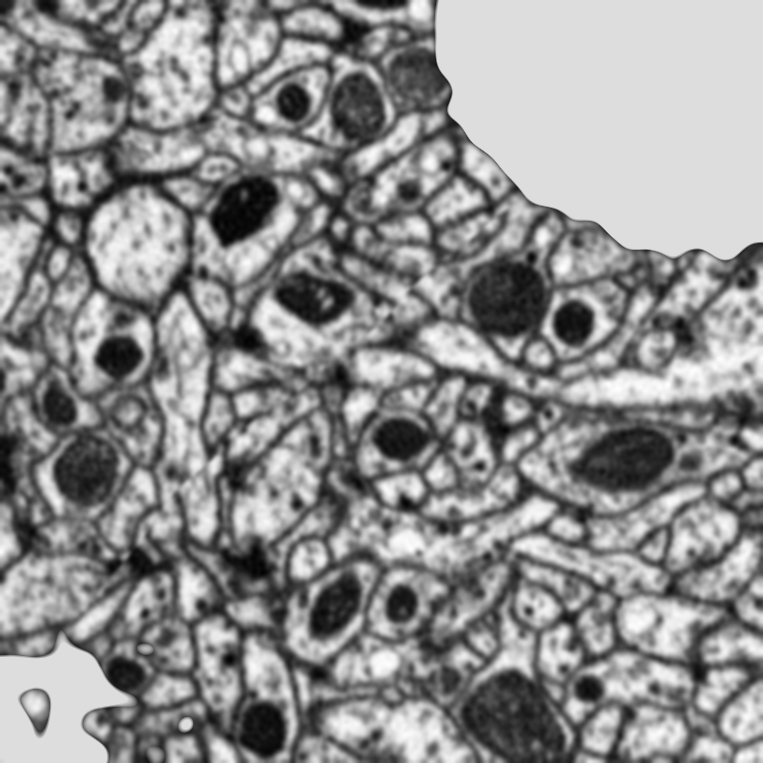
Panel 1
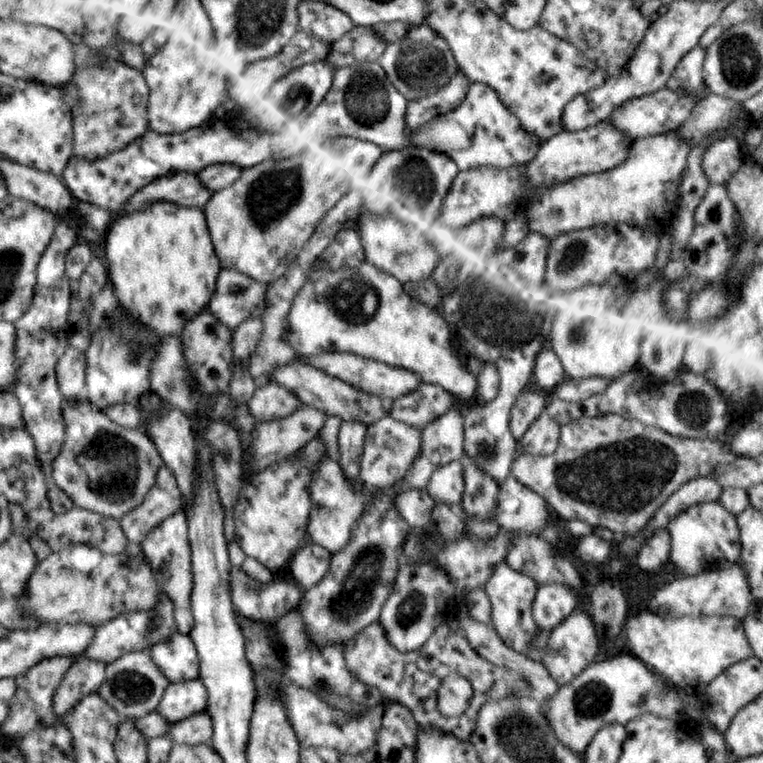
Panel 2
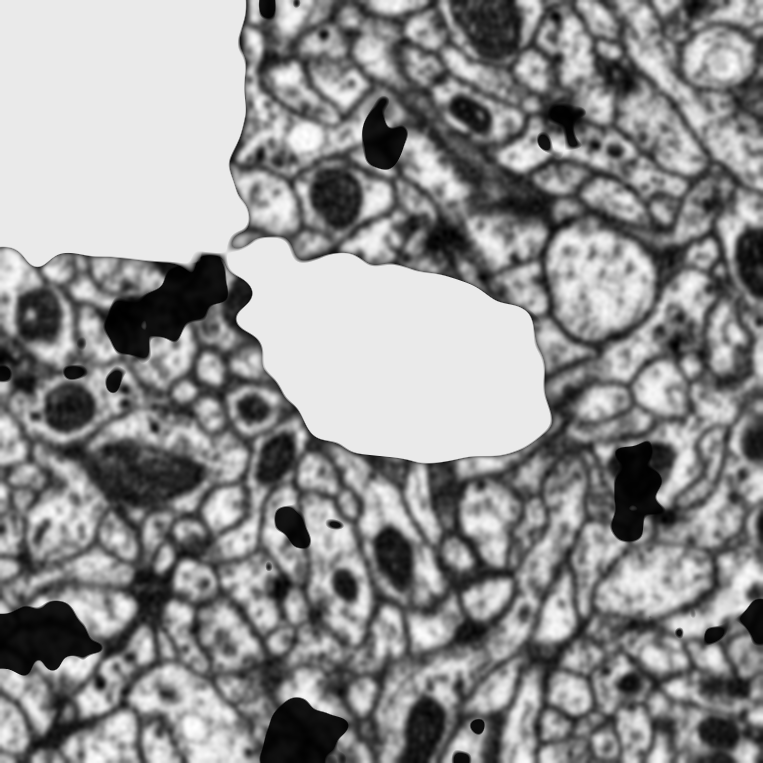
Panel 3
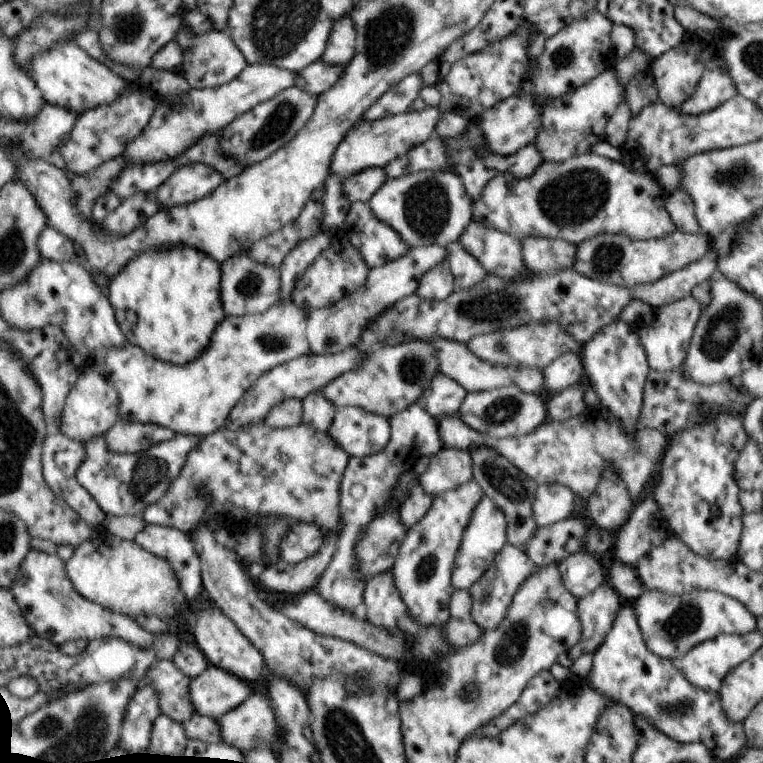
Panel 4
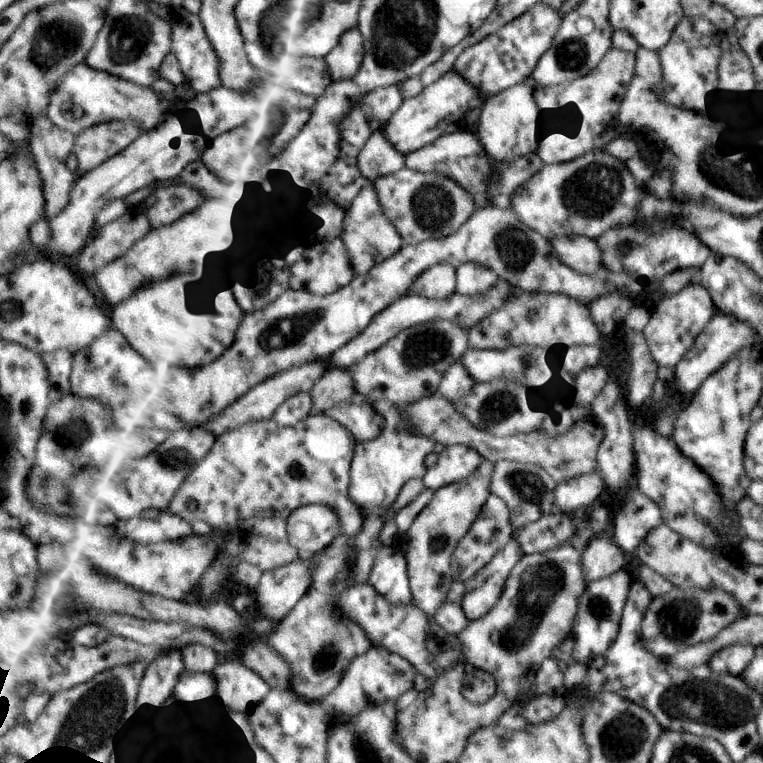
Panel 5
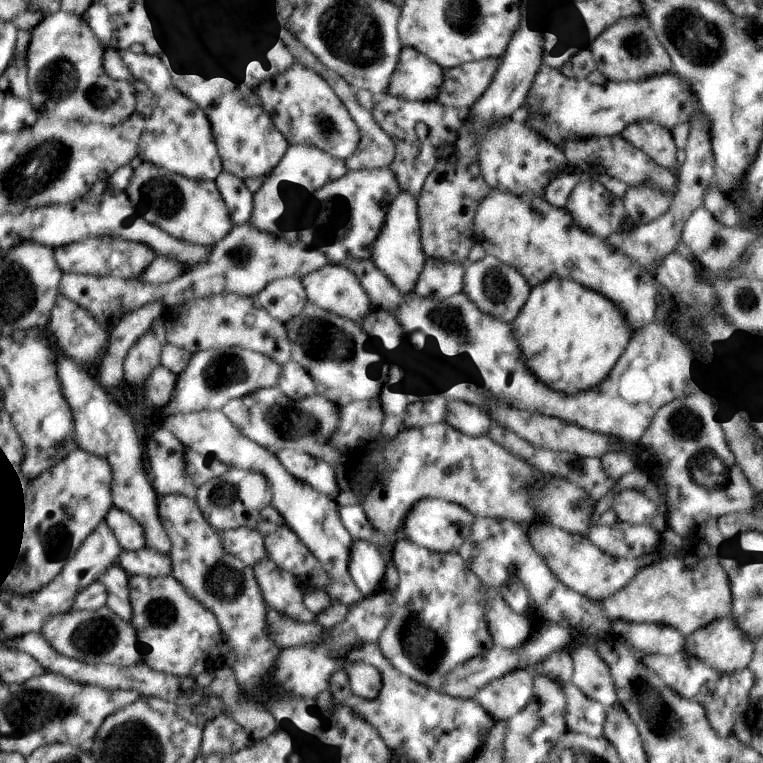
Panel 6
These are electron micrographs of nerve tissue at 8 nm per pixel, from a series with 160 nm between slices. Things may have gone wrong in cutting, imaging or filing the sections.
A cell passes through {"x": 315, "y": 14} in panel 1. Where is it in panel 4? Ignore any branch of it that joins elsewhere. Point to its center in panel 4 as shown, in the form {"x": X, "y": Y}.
{"x": 342, "y": 51}

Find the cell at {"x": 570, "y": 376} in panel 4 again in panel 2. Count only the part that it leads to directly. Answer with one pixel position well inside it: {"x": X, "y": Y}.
{"x": 548, "y": 373}

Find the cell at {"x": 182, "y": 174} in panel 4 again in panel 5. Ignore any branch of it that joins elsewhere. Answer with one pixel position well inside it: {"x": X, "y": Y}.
{"x": 172, "y": 202}

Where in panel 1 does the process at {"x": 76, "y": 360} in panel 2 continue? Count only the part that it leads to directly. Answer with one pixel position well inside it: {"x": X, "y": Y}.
{"x": 57, "y": 402}

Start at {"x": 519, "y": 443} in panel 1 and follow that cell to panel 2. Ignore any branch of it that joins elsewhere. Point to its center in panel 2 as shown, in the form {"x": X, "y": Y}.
{"x": 542, "y": 439}

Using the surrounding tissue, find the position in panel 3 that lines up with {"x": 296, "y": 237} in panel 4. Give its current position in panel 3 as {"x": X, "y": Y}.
{"x": 466, "y": 237}

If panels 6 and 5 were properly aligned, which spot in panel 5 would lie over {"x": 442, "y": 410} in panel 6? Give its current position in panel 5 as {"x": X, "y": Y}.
{"x": 323, "y": 403}

